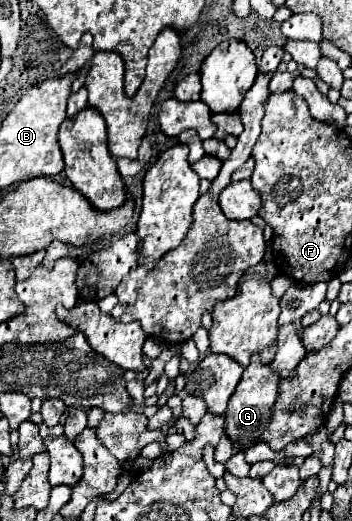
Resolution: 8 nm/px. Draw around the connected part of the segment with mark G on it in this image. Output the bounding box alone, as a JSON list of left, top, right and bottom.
[225,357,279,451]

